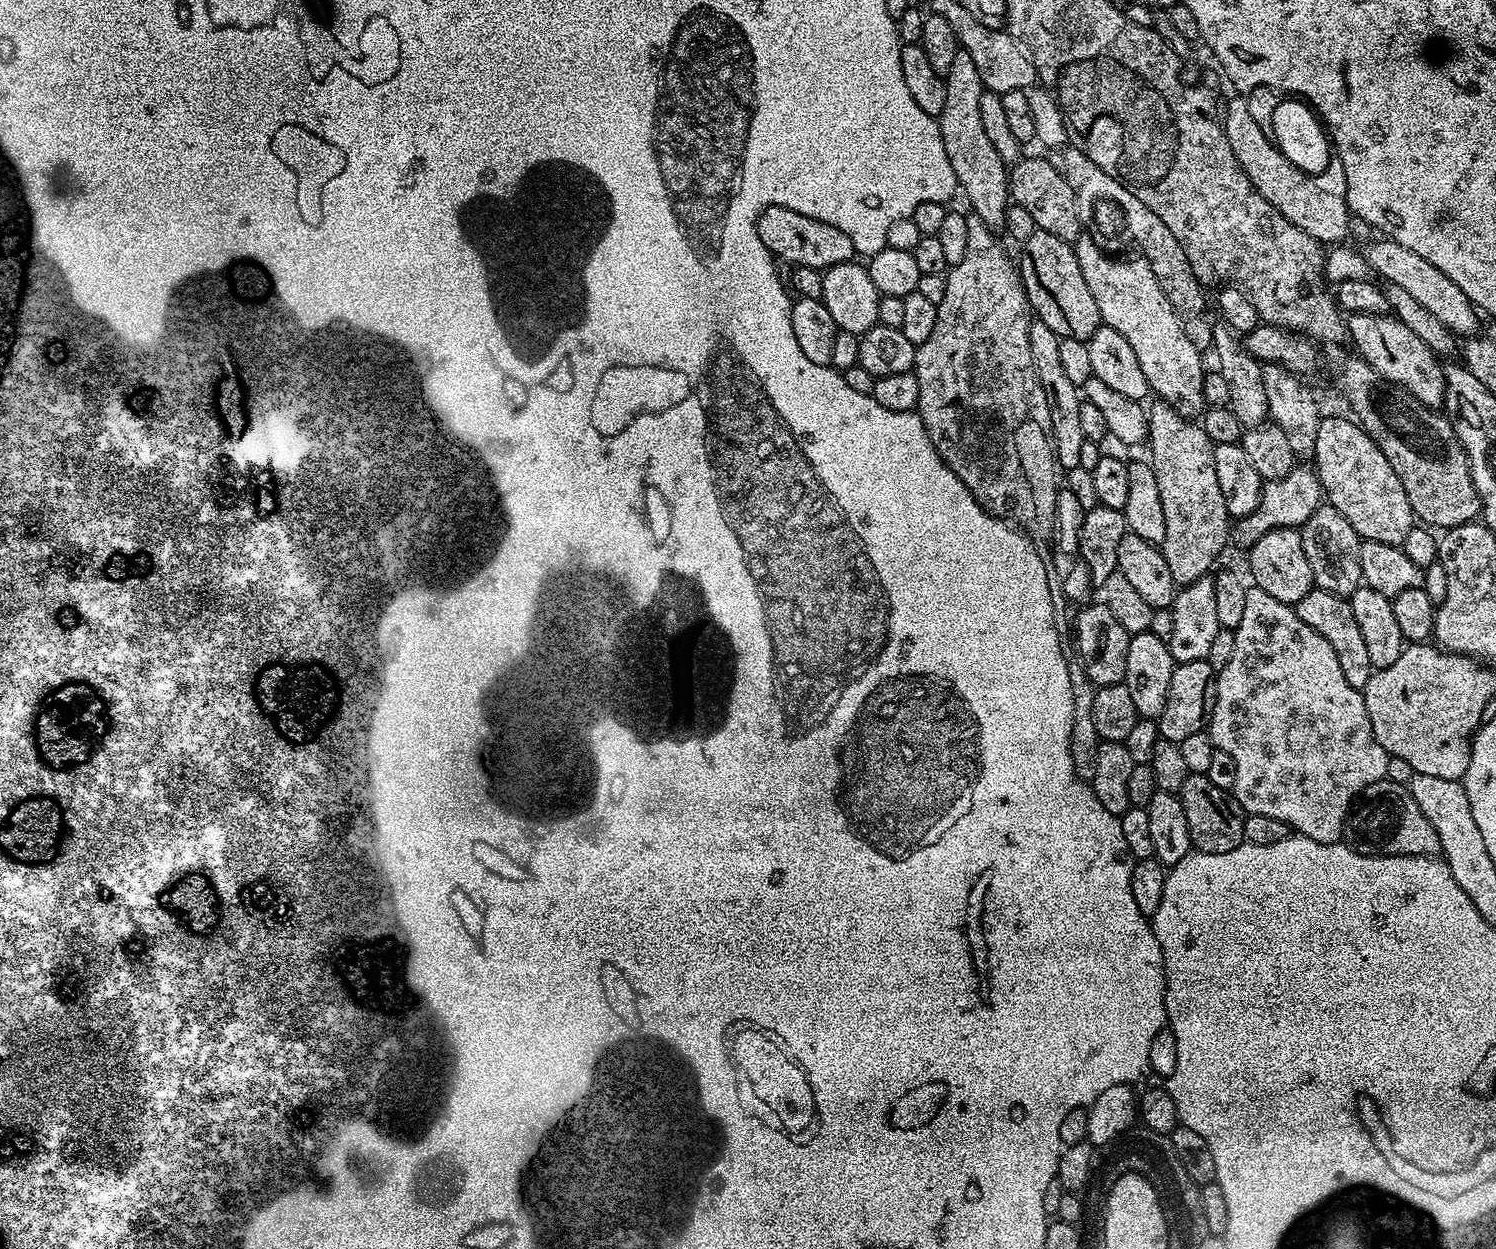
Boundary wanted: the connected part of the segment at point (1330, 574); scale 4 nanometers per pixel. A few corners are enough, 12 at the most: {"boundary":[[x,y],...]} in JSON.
{"boundary":[[1321,503],[1299,529],[1315,587],[1362,587],[1360,535]]}

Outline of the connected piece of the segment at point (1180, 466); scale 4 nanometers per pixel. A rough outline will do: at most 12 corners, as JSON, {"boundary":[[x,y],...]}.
{"boundary":[[1175,403],[1148,408],[1146,448],[1176,585],[1228,544],[1216,445]]}

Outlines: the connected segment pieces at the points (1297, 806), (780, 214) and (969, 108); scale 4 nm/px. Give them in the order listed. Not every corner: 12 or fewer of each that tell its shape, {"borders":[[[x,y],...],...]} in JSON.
{"borders":[[[1249,587],[1207,733],[1314,842],[1387,777],[1363,691]],[[770,206],[762,246],[788,266],[827,270],[857,255],[818,218]],[[962,50],[938,119],[959,191],[1003,229],[1009,169],[982,127],[986,89]]]}

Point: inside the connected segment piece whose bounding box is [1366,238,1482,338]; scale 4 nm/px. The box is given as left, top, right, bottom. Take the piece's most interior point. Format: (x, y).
(1398, 265)

